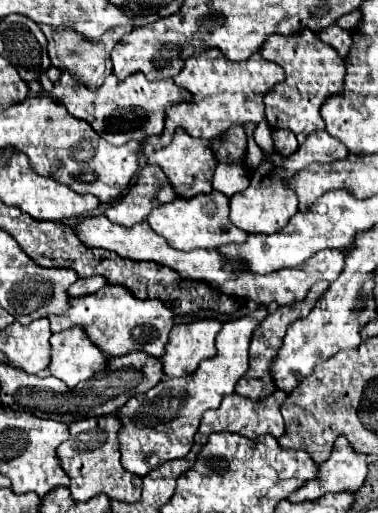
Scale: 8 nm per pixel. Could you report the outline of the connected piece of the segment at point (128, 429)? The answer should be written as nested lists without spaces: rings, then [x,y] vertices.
[[[257,308],[245,318],[223,324],[221,332],[215,338],[217,356],[201,362],[195,374],[185,378],[163,378],[147,394],[129,398],[117,410],[117,418],[121,420],[121,430],[119,430],[121,464],[125,470],[137,476],[145,476],[149,470],[157,468],[159,464],[189,454],[203,412],[211,408],[219,408],[223,396],[233,394],[237,380],[247,372],[249,340],[253,330],[259,326],[259,322],[265,316],[267,310]]]

